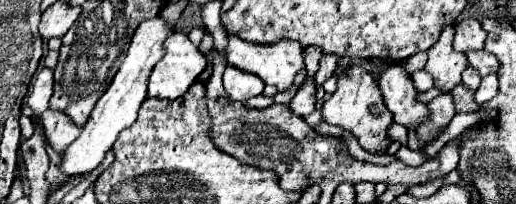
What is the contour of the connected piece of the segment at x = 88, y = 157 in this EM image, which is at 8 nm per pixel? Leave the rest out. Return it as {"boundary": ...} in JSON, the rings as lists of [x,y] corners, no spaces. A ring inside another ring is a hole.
{"boundary":[[[162,17],[140,21],[140,27],[134,31],[128,55],[122,61],[118,73],[114,75],[108,91],[98,99],[88,123],[82,127],[80,137],[62,155],[62,171],[66,175],[84,175],[84,173],[90,173],[92,169],[96,169],[102,163],[104,155],[112,149],[120,131],[128,129],[136,121],[138,109],[140,109],[142,101],[146,99],[148,75],[150,75],[152,67],[156,65],[156,61],[166,53],[164,41],[172,33],[174,33],[174,27]]]}

